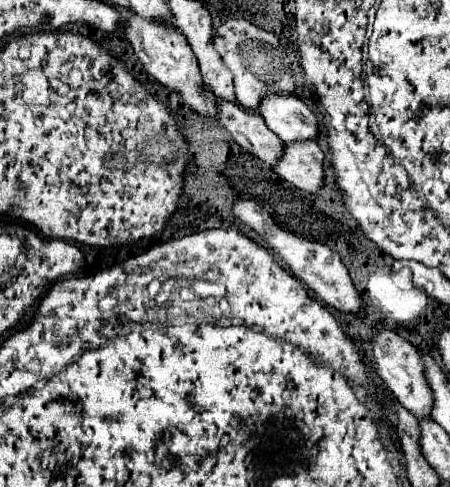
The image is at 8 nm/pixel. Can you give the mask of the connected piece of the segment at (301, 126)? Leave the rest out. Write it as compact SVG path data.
M266 93L258 111L284 143L318 137L316 115L292 93Z

